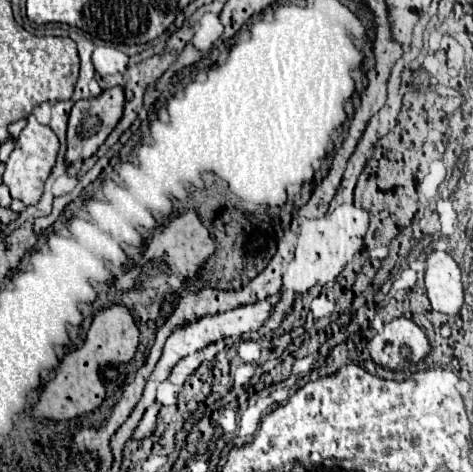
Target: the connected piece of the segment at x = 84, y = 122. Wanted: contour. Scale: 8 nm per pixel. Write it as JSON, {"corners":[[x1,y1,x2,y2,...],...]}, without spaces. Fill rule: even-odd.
{"corners":[[114,86,110,90,104,90,100,96,78,100,72,106,70,122,68,122,68,150,66,150,66,162,72,164,76,160,86,160,98,152,98,148,104,144,108,134,116,128,124,114,124,86]]}

